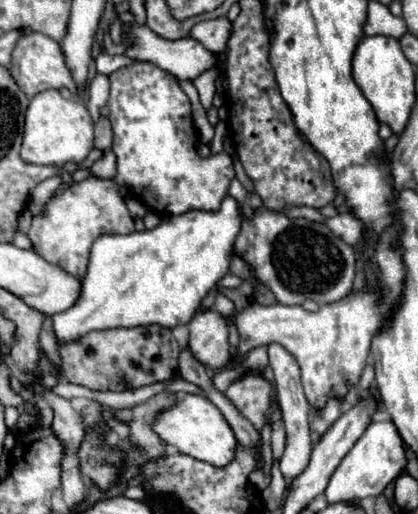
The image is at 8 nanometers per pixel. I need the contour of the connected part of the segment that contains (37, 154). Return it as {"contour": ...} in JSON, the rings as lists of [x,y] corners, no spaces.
{"contour":[[[45,90],[31,98],[21,148],[21,158],[25,162],[49,166],[63,166],[65,162],[81,164],[93,148],[93,120],[81,100],[63,98],[59,90]]]}

